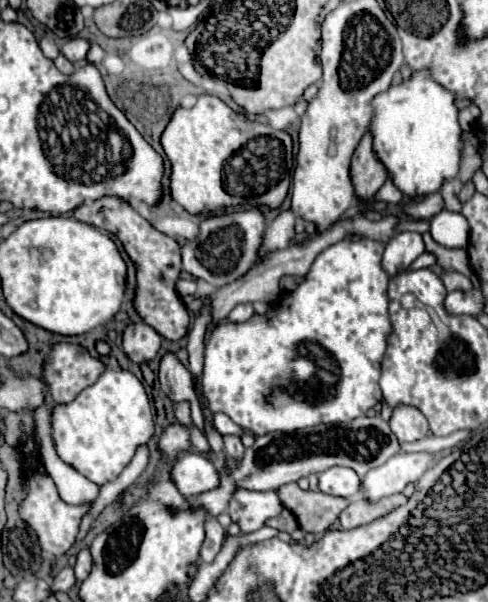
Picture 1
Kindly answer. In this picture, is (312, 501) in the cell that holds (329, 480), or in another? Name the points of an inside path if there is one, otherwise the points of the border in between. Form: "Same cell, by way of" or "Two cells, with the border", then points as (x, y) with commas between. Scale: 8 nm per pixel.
Two cells, with the border (316, 489), (318, 491), (324, 492), (325, 494), (330, 494), (331, 496), (338, 496), (342, 497), (342, 499), (351, 500)

